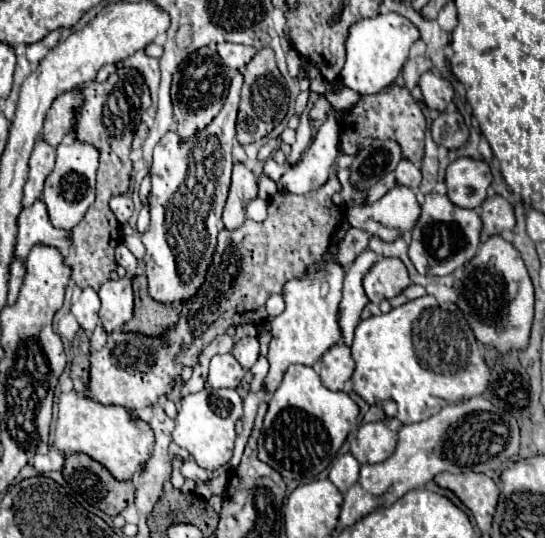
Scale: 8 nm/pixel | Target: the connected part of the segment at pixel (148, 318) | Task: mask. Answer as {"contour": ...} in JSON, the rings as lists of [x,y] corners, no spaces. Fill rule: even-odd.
{"contour":[[[136,276],[132,278],[132,288],[134,288],[134,318],[124,324],[126,332],[142,332],[148,336],[160,336],[162,332],[168,330],[168,326],[174,326],[178,320],[178,304],[164,304],[156,302],[154,298],[148,296],[146,290],[146,278]]]}

